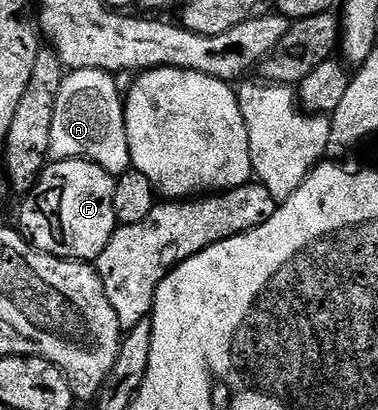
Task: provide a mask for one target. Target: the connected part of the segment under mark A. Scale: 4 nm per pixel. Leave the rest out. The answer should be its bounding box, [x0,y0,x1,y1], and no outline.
[49,69,131,176]

